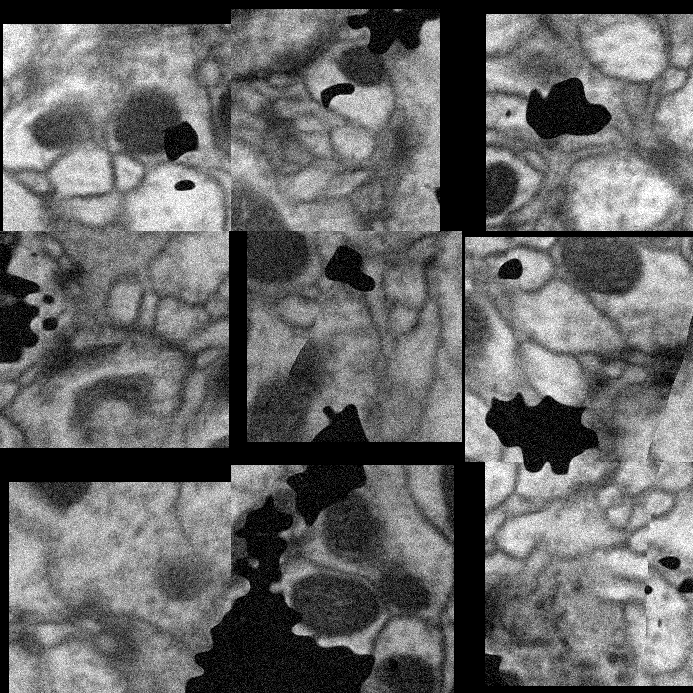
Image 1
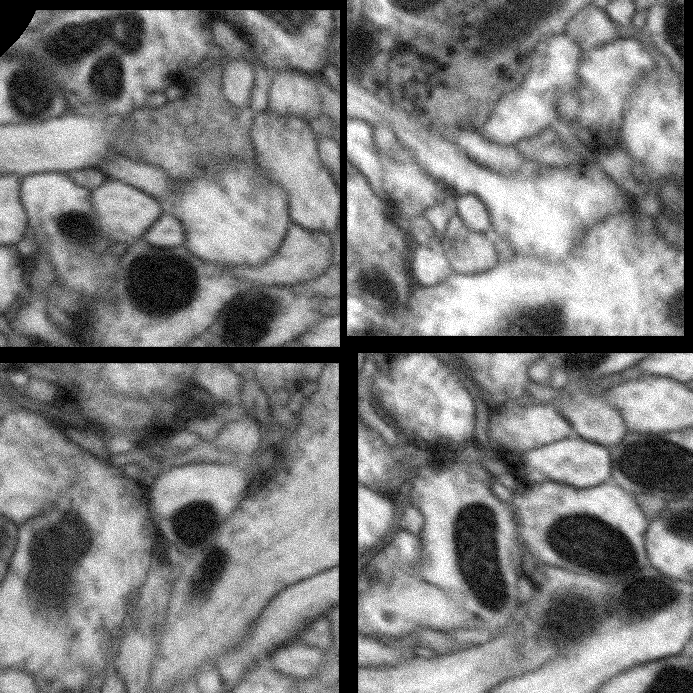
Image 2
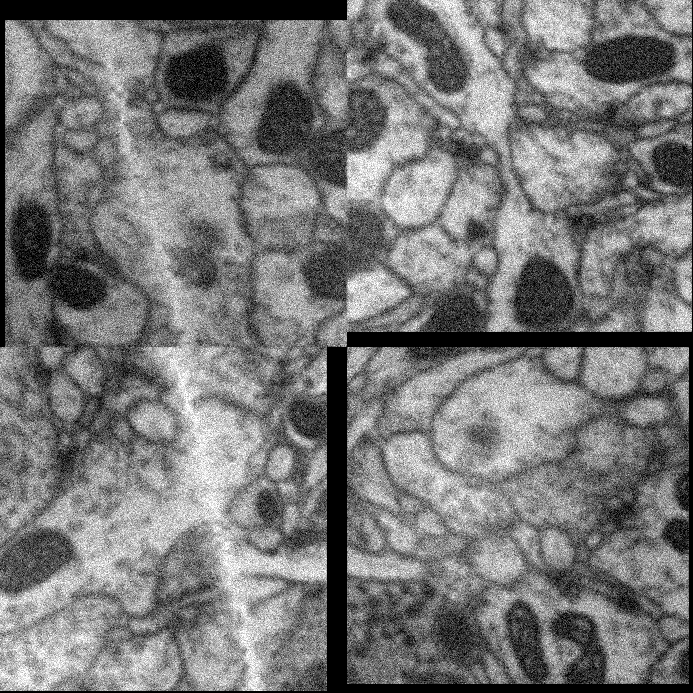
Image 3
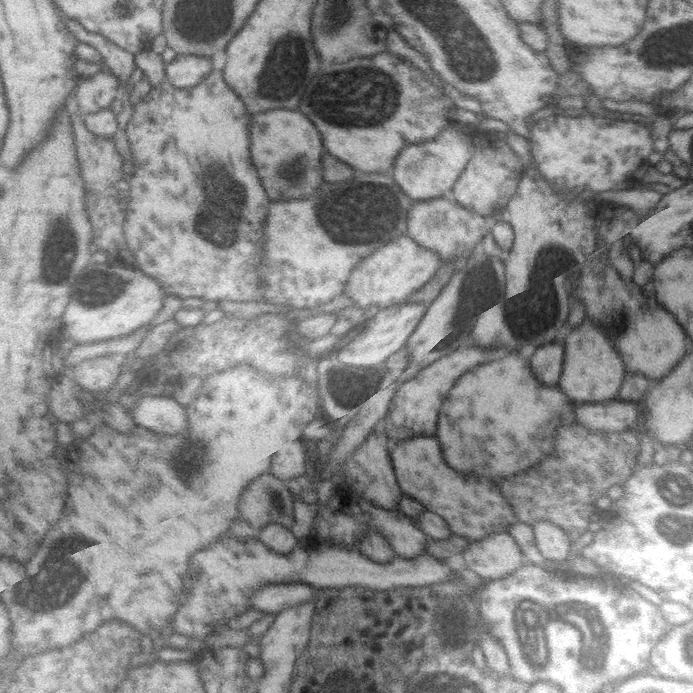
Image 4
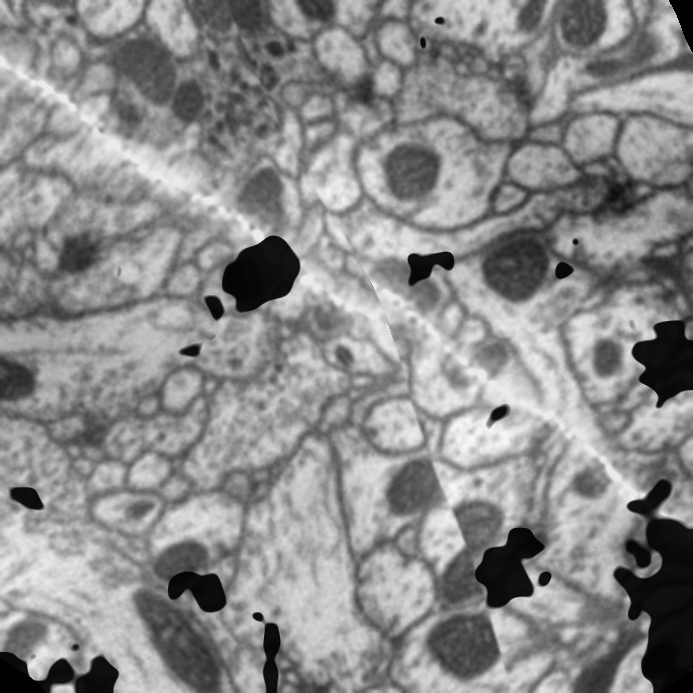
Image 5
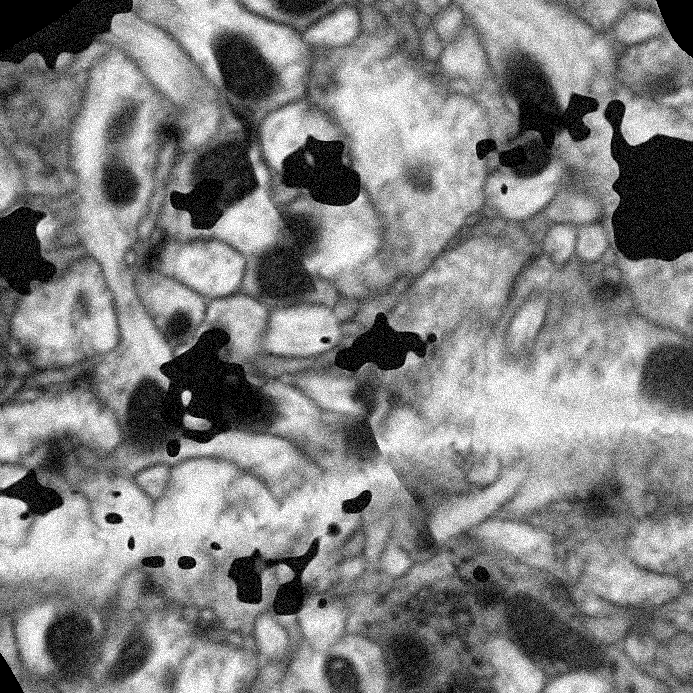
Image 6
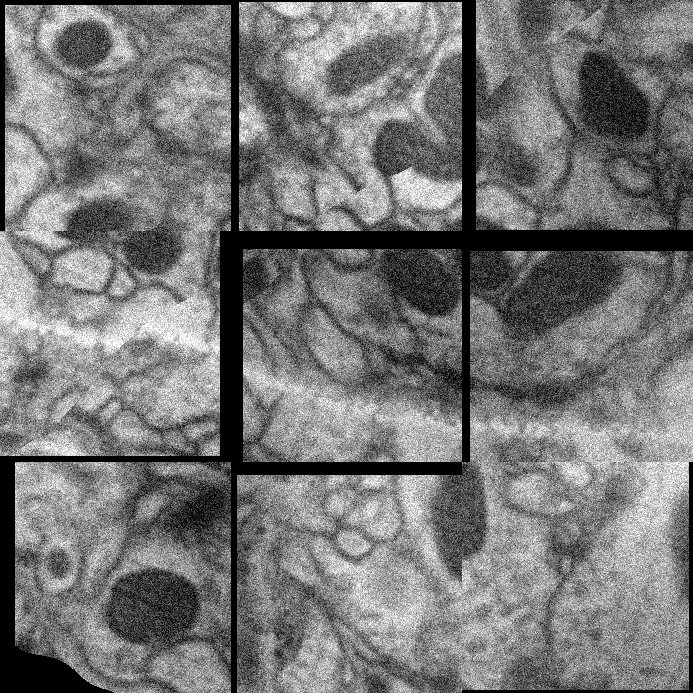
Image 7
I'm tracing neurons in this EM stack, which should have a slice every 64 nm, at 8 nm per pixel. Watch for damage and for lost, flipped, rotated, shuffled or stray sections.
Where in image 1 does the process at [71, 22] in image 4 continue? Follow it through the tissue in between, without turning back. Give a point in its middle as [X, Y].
[373, 269]

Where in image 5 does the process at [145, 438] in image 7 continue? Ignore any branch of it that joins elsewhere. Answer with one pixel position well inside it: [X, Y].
[338, 50]

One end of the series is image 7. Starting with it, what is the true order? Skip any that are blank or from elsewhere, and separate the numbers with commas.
7, 1, 2, 4, 3, 6, 5

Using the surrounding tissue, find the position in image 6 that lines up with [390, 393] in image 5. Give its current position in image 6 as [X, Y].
[309, 360]

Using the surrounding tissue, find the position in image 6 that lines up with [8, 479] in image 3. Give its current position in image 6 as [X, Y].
[672, 272]

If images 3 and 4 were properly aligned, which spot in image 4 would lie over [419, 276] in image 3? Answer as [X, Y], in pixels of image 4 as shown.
[441, 249]

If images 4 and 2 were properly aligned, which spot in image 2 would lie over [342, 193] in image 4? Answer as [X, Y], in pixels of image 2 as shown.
[661, 486]

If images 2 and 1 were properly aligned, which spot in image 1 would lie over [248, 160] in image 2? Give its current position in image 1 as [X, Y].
[160, 240]

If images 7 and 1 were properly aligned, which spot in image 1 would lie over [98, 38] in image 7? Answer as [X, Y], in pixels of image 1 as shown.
[504, 177]

